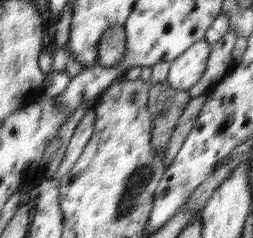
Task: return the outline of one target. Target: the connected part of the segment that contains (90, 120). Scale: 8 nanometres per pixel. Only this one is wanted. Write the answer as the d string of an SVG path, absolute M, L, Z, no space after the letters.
M93 104L74 129L73 137L71 137L70 143L67 145L67 150L61 160L61 165L57 168L51 180L60 181L60 179L73 167L73 164L77 161L77 158L84 151L84 148L92 137L95 120L96 111L94 110Z

